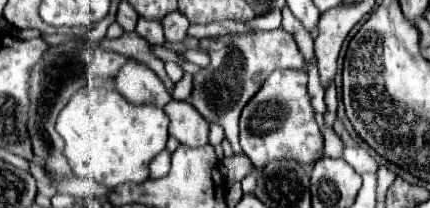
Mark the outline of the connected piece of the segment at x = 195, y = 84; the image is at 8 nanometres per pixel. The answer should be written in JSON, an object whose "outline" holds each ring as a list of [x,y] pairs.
{"outline":[[[282,28],[270,32],[244,32],[202,38],[200,50],[210,56],[210,64],[194,74],[192,80],[192,106],[210,122],[224,128],[226,140],[232,144],[234,154],[242,156],[238,144],[238,118],[248,100],[262,88],[264,80],[276,68],[302,68],[304,60],[294,38]]]}

